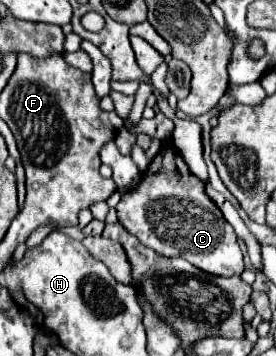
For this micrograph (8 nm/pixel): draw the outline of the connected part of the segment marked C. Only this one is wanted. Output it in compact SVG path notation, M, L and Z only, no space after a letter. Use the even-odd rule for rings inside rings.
M169 137L161 141L159 153L149 163L137 187L125 193L115 209L121 225L153 251L165 257L183 257L211 275L233 277L243 273L243 253L233 227L225 221L215 201L205 193L205 181L189 171ZM173 213L181 213L181 219L171 217Z

